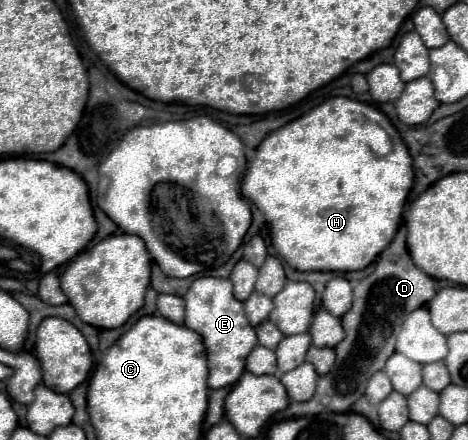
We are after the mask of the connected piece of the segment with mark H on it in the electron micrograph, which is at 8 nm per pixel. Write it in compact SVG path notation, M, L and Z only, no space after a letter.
M346 96L331 97L316 106L314 110L306 113L306 116L297 118L294 122L270 132L258 146L256 158L247 165L241 182L242 195L251 200L264 214L270 229L271 243L276 252L294 268L301 272L306 271L329 271L329 272L352 272L362 270L373 263L381 252L392 242L395 234L402 223L402 213L407 202L408 195L414 183L413 159L408 152L408 146L400 138L399 132L394 128L386 114L382 114L378 108L350 100Z

